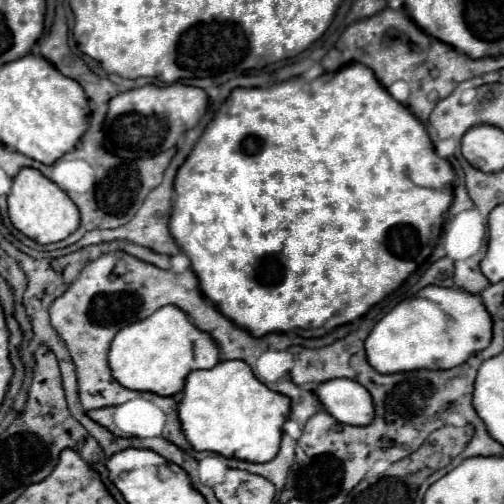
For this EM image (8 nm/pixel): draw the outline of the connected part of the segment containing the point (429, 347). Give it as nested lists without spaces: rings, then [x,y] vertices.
[[[429,285],[419,293],[415,293],[413,297],[401,301],[373,327],[373,331],[365,339],[365,353],[369,365],[381,375],[405,373],[417,369],[441,371],[465,363],[473,353],[483,351],[489,345],[489,341],[491,341],[491,321],[489,321],[489,313],[485,313],[479,295],[469,295],[457,287],[445,289],[445,287]]]

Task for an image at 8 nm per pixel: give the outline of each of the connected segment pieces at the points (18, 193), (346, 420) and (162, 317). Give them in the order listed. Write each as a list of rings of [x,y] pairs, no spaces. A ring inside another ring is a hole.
[[[25,167],[15,175],[11,193],[7,195],[7,203],[9,203],[9,219],[13,227],[41,245],[63,241],[79,225],[79,211],[75,203],[69,199],[69,195],[61,191],[53,181],[43,177],[37,169],[31,167]]]
[[[329,379],[315,387],[323,409],[343,425],[367,425],[373,419],[369,391],[351,379]]]
[[[175,305],[157,309],[151,317],[123,327],[109,349],[109,369],[113,379],[131,391],[151,391],[171,397],[183,389],[185,377],[197,369],[211,369],[219,363],[219,349],[213,339],[189,323]]]

